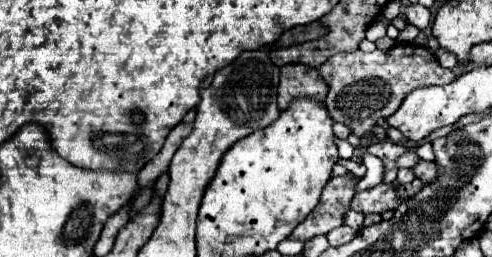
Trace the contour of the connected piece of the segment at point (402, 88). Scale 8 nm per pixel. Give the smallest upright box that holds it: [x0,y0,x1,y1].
[319,44,455,138]

